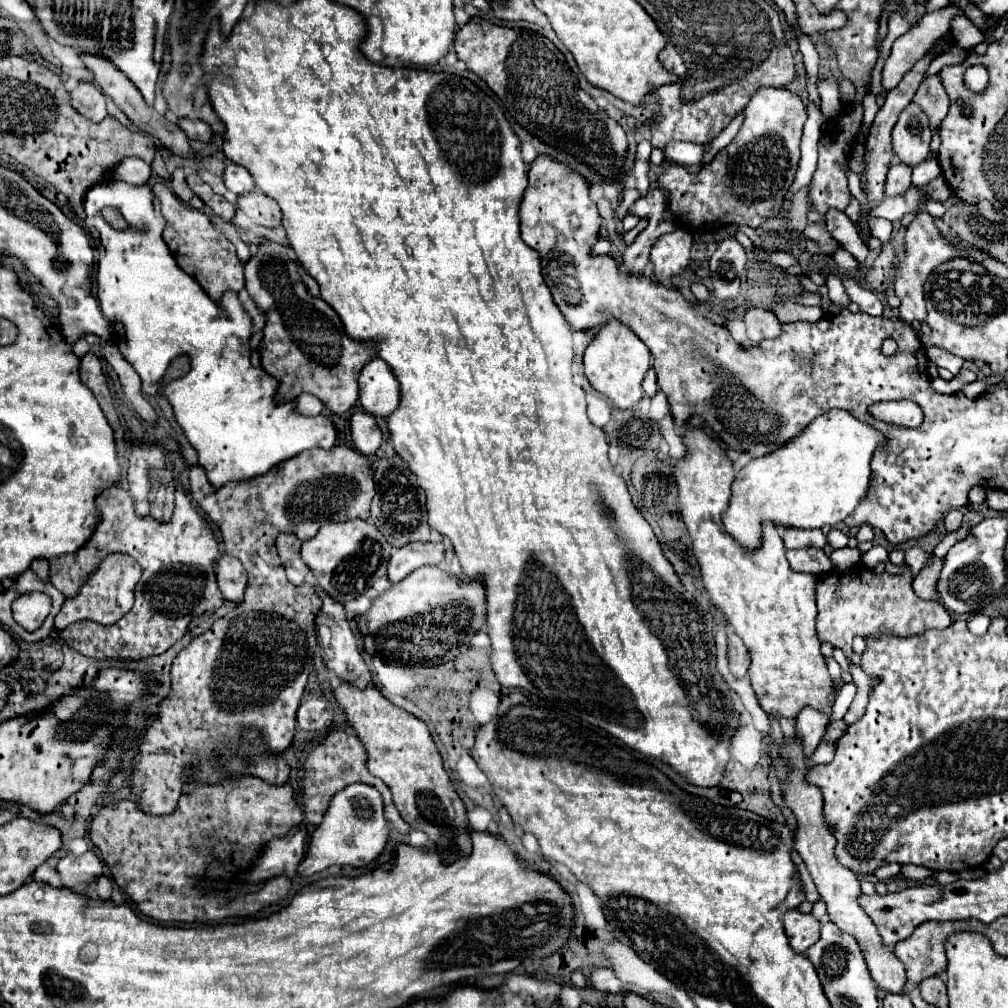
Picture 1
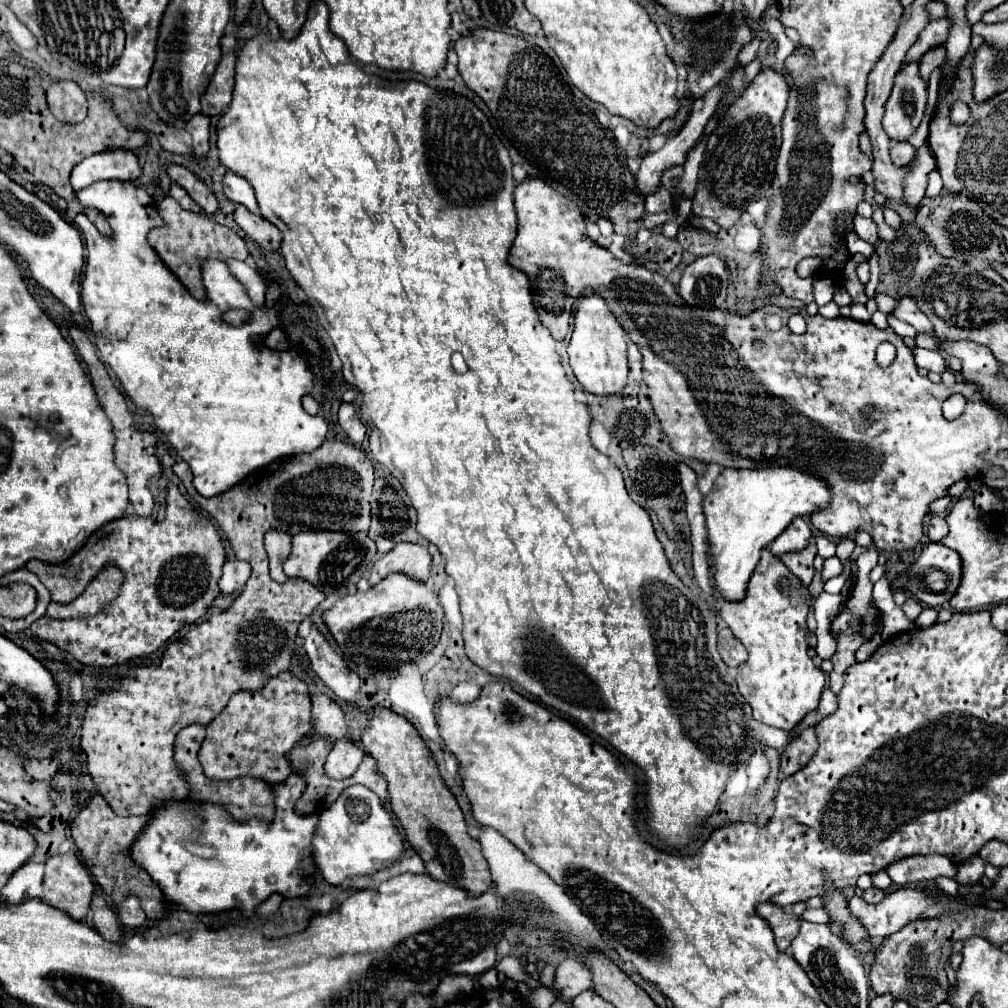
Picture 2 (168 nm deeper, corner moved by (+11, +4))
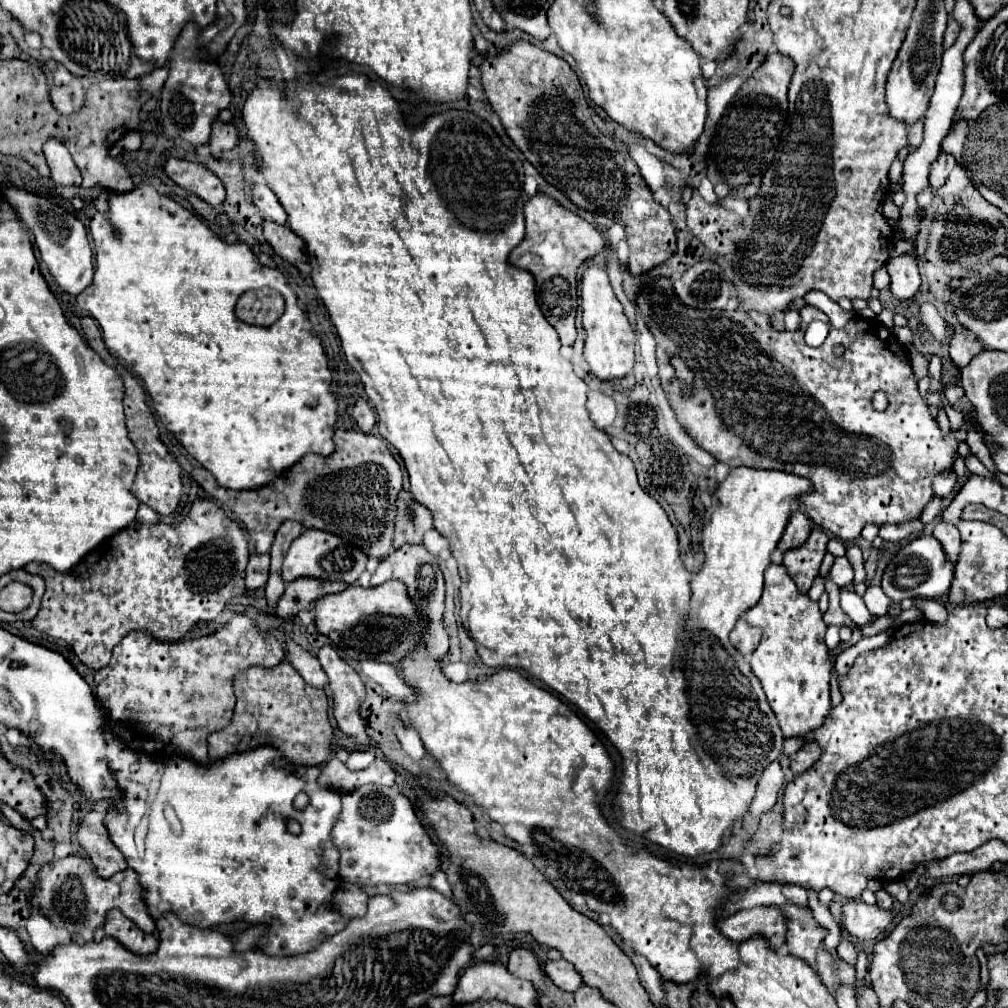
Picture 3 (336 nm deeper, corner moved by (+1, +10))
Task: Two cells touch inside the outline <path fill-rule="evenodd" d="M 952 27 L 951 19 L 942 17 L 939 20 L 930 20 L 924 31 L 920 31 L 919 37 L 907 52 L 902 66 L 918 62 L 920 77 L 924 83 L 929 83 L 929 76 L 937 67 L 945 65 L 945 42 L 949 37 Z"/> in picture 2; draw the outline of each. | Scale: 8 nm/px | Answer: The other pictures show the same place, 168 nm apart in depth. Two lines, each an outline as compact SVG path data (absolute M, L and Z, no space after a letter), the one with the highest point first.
M947 16L939 20L930 20L928 26L924 28L924 31L920 31L916 42L913 43L913 46L907 52L902 66L919 62L924 57L925 52L928 52L930 48L944 46L949 37L951 27L952 21Z
M945 46L930 48L928 52L918 62L918 69L920 69L920 77L924 80L924 83L929 83L929 76L933 73L937 67L945 65L946 50Z

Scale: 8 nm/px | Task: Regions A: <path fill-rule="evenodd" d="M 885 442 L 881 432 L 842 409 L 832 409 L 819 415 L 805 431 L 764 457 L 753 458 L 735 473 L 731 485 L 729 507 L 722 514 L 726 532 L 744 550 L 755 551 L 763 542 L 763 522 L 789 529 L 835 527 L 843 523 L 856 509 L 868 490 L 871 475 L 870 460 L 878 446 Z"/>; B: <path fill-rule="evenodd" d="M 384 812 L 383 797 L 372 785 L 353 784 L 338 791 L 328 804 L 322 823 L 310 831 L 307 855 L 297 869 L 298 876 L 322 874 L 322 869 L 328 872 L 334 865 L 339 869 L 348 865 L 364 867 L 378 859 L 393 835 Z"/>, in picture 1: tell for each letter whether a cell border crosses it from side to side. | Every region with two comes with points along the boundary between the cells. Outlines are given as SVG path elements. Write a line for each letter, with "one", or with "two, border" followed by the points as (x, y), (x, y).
A: one
B: one

